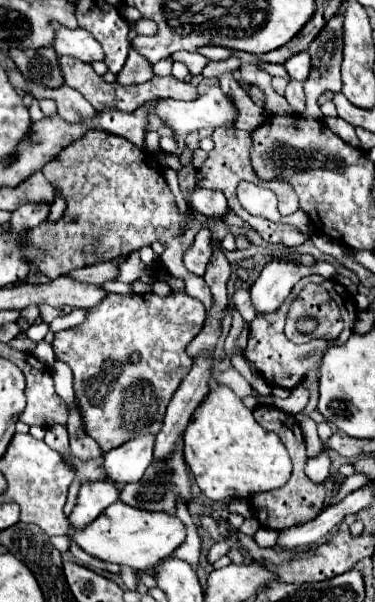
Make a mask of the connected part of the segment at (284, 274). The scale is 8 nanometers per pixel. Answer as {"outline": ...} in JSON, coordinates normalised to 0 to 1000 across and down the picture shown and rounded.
{"outline":[[[723,430],[723,437],[707,440],[707,447],[696,450],[696,457],[669,477],[669,497],[675,497],[685,523],[739,517],[744,507],[776,487],[781,473],[829,453],[861,457],[867,463],[888,463],[899,450],[883,437],[867,437],[867,434],[845,434],[845,440],[813,444],[781,434],[760,434],[760,430],[749,434]]]}

